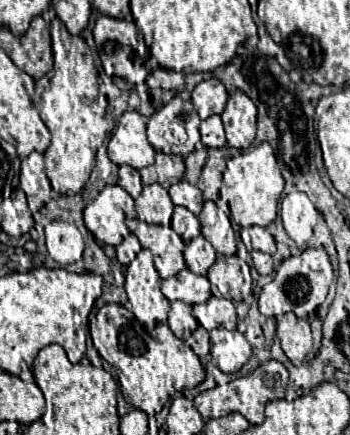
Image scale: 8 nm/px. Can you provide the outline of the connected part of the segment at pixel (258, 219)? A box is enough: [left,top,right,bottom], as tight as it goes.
[221,142,283,226]

